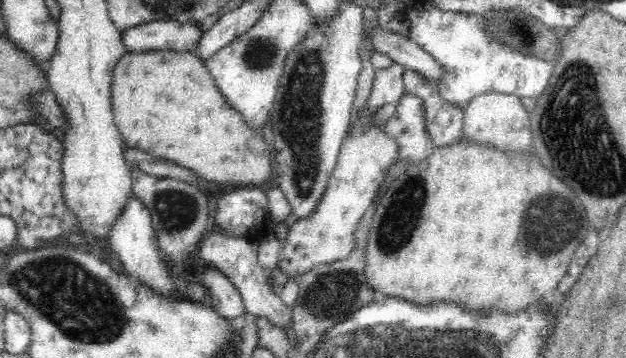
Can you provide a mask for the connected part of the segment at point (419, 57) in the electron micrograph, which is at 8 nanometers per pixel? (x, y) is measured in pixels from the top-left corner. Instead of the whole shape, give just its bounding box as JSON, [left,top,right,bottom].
[370,24,443,85]

